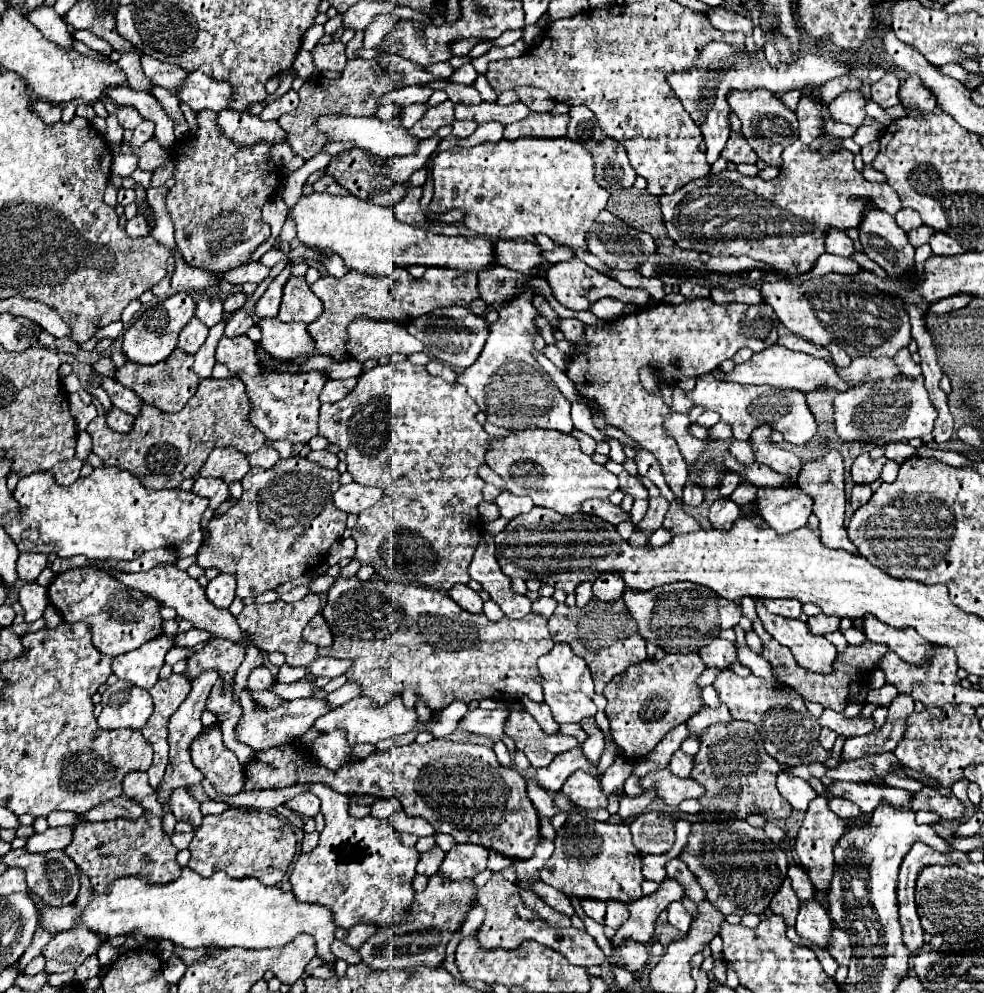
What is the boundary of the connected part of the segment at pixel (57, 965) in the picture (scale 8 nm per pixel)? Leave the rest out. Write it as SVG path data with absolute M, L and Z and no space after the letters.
M75 928L69 932L59 932L43 948L43 956L47 958L45 970L47 972L75 970L77 966L83 964L83 960L87 956L97 954L101 944L103 944L101 936L87 930L87 928Z

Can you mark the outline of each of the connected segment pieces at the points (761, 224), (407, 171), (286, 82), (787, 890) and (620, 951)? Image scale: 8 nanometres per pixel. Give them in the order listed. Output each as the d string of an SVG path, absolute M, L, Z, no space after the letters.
M800 140L789 145L782 153L783 163L775 180L747 178L737 170L723 170L719 174L709 174L705 178L691 180L681 190L661 196L661 210L669 236L679 248L707 252L709 256L749 256L767 262L773 270L793 276L799 272L809 272L815 260L825 252L823 236L829 226L839 230L857 228L863 212L861 202L849 198L869 198L877 208L895 216L901 210L899 196L889 188L889 184L871 184L853 166L853 154L845 148L835 148L831 158L823 158L819 152L801 144Z
M431 136L425 140L425 144L421 144L421 152L415 152L413 156L395 156L389 162L389 178L393 178L393 182L403 184L409 180L409 176L417 170L423 168L427 158L431 156L431 152L435 152L437 144L439 144L439 136Z
M296 75L281 76L281 78L280 78L281 82L280 82L280 85L279 85L277 91L272 95L268 95L267 98L265 99L265 102L263 102L263 104L267 104L267 101L274 101L279 96L282 96L283 94L285 94L285 92L290 90L293 80L296 77L297 77Z
M785 878L785 882L781 884L781 888L777 890L777 894L773 896L771 900L771 912L775 914L781 914L787 922L787 926L793 926L795 924L795 918L799 914L799 900L791 888L791 880Z
M625 940L617 946L613 946L613 954L619 956L625 962L625 968L635 972L641 970L651 956L651 944L641 944L635 940Z

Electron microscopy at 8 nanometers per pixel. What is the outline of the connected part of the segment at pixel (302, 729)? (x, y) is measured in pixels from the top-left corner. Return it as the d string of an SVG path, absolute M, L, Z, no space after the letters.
M243 690L241 698L243 698L243 714L235 726L235 736L239 742L253 748L253 752L263 752L263 750L287 744L291 740L297 740L313 726L313 720L317 720L317 716L321 716L329 710L325 706L325 702L317 700L317 698L291 700L291 702L283 702L277 708L257 708L257 704L251 700L247 690Z

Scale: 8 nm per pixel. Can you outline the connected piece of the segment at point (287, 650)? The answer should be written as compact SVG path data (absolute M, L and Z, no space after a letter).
M307 594L299 602L283 602L277 600L273 604L249 604L243 608L243 612L237 616L237 622L245 634L251 636L253 644L263 652L281 652L287 658L289 666L303 666L307 668L317 658L317 646L309 644L301 638L303 628L309 624L309 620L321 610L321 598L317 594Z

